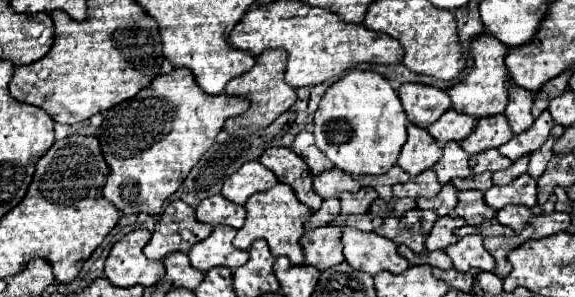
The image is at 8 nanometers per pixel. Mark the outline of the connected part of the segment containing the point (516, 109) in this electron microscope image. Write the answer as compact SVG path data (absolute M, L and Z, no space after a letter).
M516 84L510 86L510 102L508 102L508 108L504 114L506 114L508 124L514 134L520 134L532 126L532 122L534 122L534 118L530 114L532 104L534 104L532 92L524 92L524 88L516 88Z

